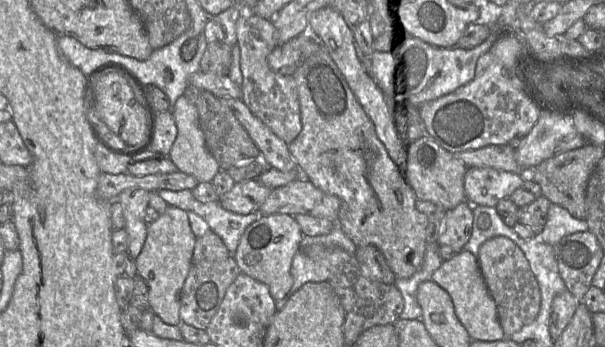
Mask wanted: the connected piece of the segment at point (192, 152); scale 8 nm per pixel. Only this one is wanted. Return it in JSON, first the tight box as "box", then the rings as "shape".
{"box":[169,94,221,182],"shape":[[[183,94],[171,109],[177,136],[169,158],[179,171],[194,176],[199,182],[212,182],[221,170],[206,147],[196,106]]]}

